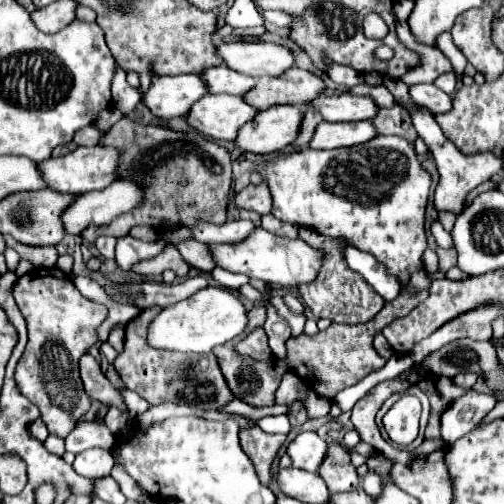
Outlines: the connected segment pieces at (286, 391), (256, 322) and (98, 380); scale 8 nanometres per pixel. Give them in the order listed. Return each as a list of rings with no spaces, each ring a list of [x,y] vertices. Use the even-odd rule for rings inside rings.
[[[285,374],[283,380],[281,380],[281,386],[279,386],[277,394],[275,394],[275,404],[285,404],[287,406],[287,404],[291,404],[295,400],[301,400],[305,396],[303,386],[305,384],[299,380],[299,376]]]
[[[255,306],[255,308],[251,308],[247,314],[249,314],[249,322],[247,322],[247,328],[245,328],[245,332],[251,332],[253,328],[257,328],[257,326],[263,326],[267,310],[265,310],[263,306]]]
[[[91,354],[81,356],[79,368],[81,368],[81,380],[85,386],[85,392],[89,394],[91,400],[99,400],[103,404],[111,404],[111,406],[117,406],[119,410],[127,412],[123,396],[117,390],[113,390],[113,386],[109,384],[105,374],[101,372],[99,362]]]

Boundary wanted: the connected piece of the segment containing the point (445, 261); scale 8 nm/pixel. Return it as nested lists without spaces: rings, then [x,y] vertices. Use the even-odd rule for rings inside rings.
[[[437,248],[437,256],[439,256],[439,268],[437,268],[437,272],[429,272],[431,280],[443,278],[447,274],[447,270],[453,268],[457,263],[457,252],[455,248],[449,248],[449,250]]]

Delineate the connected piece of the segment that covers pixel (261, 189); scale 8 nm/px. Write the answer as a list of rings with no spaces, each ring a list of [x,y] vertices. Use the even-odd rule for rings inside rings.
[[[267,182],[261,184],[249,184],[235,196],[239,208],[255,210],[257,214],[269,214],[271,212],[271,200],[267,200]]]

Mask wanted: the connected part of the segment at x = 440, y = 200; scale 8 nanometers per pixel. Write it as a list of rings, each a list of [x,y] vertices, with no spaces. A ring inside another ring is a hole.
[[[385,76],[385,78],[383,78],[383,84],[385,84],[387,90],[395,96],[395,102],[401,104],[401,106],[409,112],[417,134],[425,140],[425,144],[427,144],[427,148],[429,148],[429,154],[433,156],[433,160],[435,160],[435,164],[437,164],[439,182],[437,182],[437,188],[435,188],[435,208],[437,208],[437,210],[461,212],[467,192],[473,190],[475,186],[479,186],[479,184],[491,180],[495,174],[499,174],[499,172],[501,172],[503,158],[497,158],[497,156],[493,156],[493,154],[489,154],[489,152],[473,154],[473,156],[467,156],[467,154],[459,152],[457,146],[445,138],[443,130],[441,130],[439,124],[435,122],[435,116],[431,114],[431,110],[429,110],[429,108],[423,108],[423,106],[419,106],[419,104],[415,104],[415,102],[411,102],[409,86],[407,86],[403,80]]]

